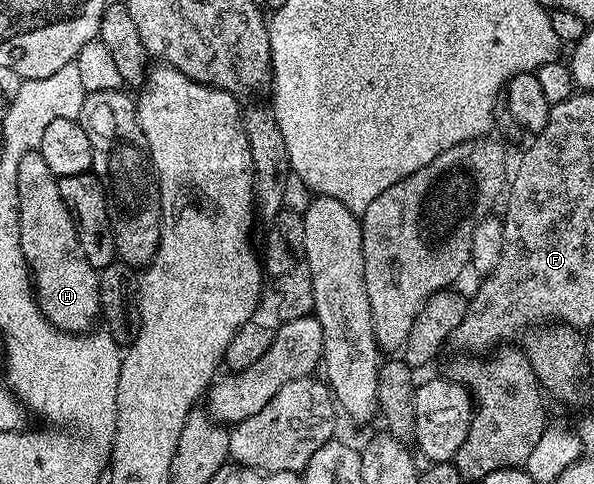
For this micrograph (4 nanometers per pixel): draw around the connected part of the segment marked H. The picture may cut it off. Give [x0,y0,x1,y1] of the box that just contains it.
[18,151,101,334]

